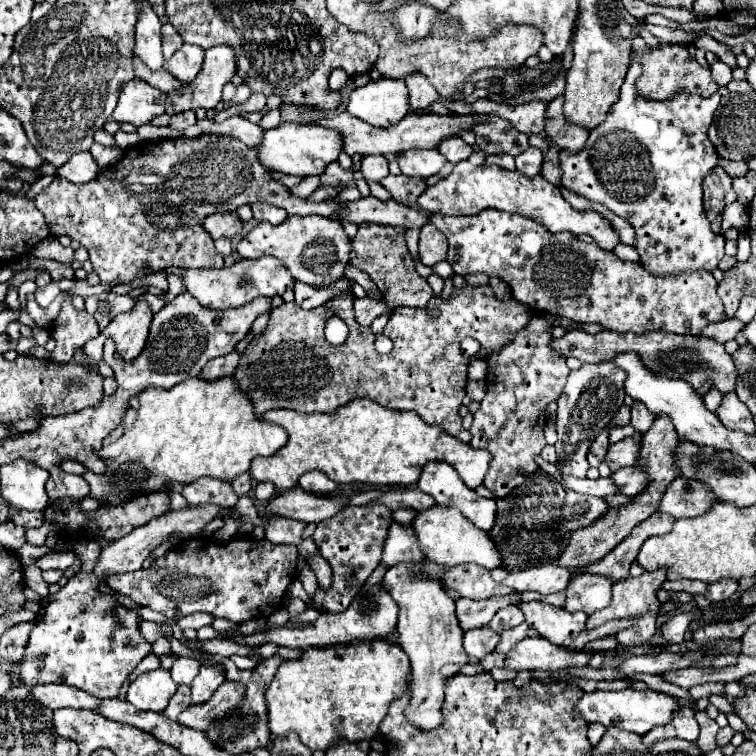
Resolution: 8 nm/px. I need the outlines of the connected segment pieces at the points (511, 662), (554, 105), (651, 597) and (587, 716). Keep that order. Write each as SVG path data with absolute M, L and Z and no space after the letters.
M542 636L524 638L518 646L514 646L504 660L504 668L508 670L542 670L542 672L558 672L574 666L588 666L590 652L570 652L552 642L544 640Z
M558 96L548 104L546 128L544 130L558 144L558 148L578 152L584 148L584 144L588 140L588 128L580 128L578 124L564 120L562 106L564 106L564 96Z
M654 570L654 572L644 572L638 578L626 578L620 580L612 586L612 602L608 608L594 612L588 620L590 622L608 622L608 620L616 620L616 618L626 618L626 620L636 620L636 624L632 624L632 628L620 630L618 634L614 634L614 638L618 640L618 644L622 646L638 646L648 642L654 632L656 632L656 616L658 616L658 608L660 602L656 598L656 590L662 586L662 582L666 580L666 574L662 570Z
M626 688L626 690L594 690L594 692L584 692L584 696L578 700L576 704L576 712L588 722L600 722L606 728L620 728L620 730L630 730L636 734L646 734L648 730L652 730L654 726L664 726L672 720L672 712L678 708L676 700L668 694L656 692L656 690L634 690L634 688Z

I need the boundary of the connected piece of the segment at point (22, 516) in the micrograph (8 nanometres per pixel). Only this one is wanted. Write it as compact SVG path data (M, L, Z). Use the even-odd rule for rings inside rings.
M14 510L10 520L22 528L40 528L44 524L44 514L42 512L30 512L30 510Z

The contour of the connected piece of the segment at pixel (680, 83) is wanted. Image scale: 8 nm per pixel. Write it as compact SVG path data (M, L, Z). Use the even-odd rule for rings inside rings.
M660 42L658 48L654 48L648 56L644 56L642 64L644 64L644 74L638 78L636 88L644 98L650 98L650 100L664 100L664 98L672 96L678 90L684 90L688 94L702 94L704 98L708 98L708 96L716 94L718 88L720 88L712 80L710 68L700 66L694 58L688 56L686 48L680 48L676 44Z

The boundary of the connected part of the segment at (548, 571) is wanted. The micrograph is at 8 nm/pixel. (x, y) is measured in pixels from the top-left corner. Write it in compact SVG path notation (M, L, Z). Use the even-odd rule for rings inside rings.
M548 564L540 568L528 568L520 572L510 572L508 578L502 582L504 586L510 586L516 592L538 592L538 594L554 594L560 590L566 590L570 582L570 570Z

